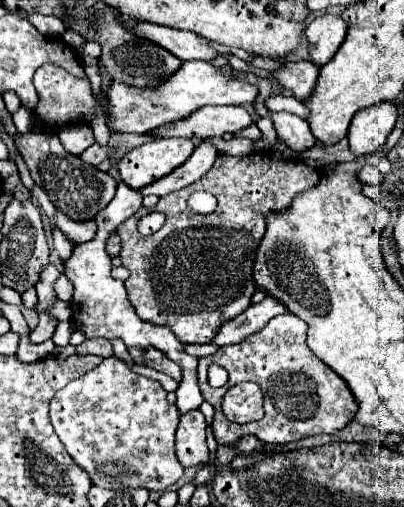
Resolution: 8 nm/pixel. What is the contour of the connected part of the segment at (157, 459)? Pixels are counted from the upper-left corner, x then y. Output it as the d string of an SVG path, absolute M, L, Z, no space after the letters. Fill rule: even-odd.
M109 356L97 368L69 382L51 400L51 424L65 444L69 456L89 474L91 482L101 488L119 486L143 486L147 490L167 490L175 484L183 466L175 456L175 430L179 422L179 410L167 400L163 386L151 378L135 374L123 360Z

